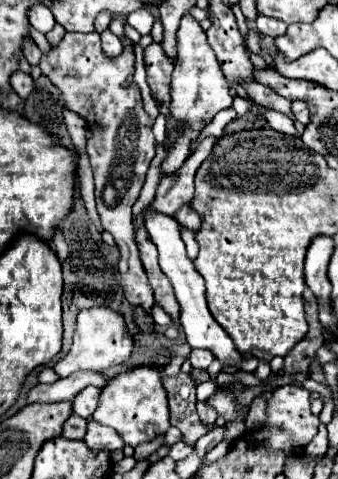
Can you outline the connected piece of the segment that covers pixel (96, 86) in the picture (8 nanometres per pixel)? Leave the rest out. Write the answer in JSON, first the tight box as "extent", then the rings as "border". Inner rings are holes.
{"extent":[41,32,155,312],"border":[[[67,32],[59,46],[51,48],[49,54],[41,56],[41,72],[63,92],[65,106],[87,120],[93,138],[87,142],[87,152],[91,158],[91,168],[95,176],[95,200],[101,224],[119,248],[119,274],[125,298],[133,306],[143,306],[147,312],[153,306],[153,292],[149,288],[143,264],[139,260],[135,244],[135,228],[131,224],[131,208],[139,198],[149,162],[155,156],[155,136],[151,132],[153,118],[143,112],[141,92],[133,82],[133,48],[123,42],[125,50],[119,58],[107,58],[101,52],[98,32]],[[133,118],[133,136],[117,136],[121,124]]]}

